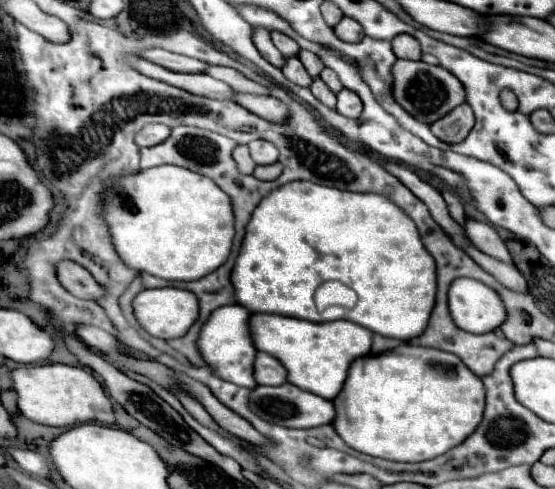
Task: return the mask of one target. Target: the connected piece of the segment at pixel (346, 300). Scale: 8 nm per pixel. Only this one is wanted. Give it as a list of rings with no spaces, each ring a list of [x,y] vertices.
[[[290,182],[266,194],[266,198],[252,212],[230,272],[230,282],[234,286],[236,302],[252,314],[266,312],[310,322],[344,318],[380,336],[410,340],[422,334],[430,318],[430,308],[434,306],[436,296],[436,264],[422,248],[416,224],[388,198],[336,190],[314,182]]]

